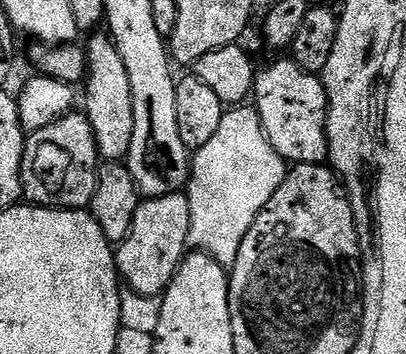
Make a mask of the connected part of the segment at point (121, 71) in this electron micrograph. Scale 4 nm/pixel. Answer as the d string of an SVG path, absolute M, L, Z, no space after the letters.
M110 36L95 37L85 45L87 55L87 106L85 112L93 127L93 139L97 143L100 158L107 163L119 163L129 155L129 147L133 143L133 95L129 87L129 71L125 71L125 63L117 51L115 42Z

